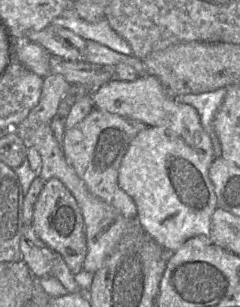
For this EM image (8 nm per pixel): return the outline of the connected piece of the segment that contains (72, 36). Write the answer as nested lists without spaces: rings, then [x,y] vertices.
[[[50,23],[44,29],[29,34],[27,39],[43,46],[53,57],[83,61],[86,40],[67,28]]]

